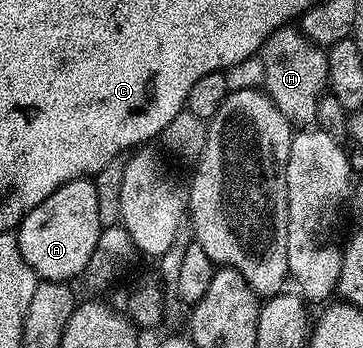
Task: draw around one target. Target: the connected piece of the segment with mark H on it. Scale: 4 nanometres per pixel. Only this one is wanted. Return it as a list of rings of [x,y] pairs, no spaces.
[[[296,26],[280,27],[267,37],[261,46],[259,60],[265,74],[263,90],[269,100],[293,125],[313,125],[322,95],[326,94],[329,81],[329,56],[326,48],[319,47]]]

